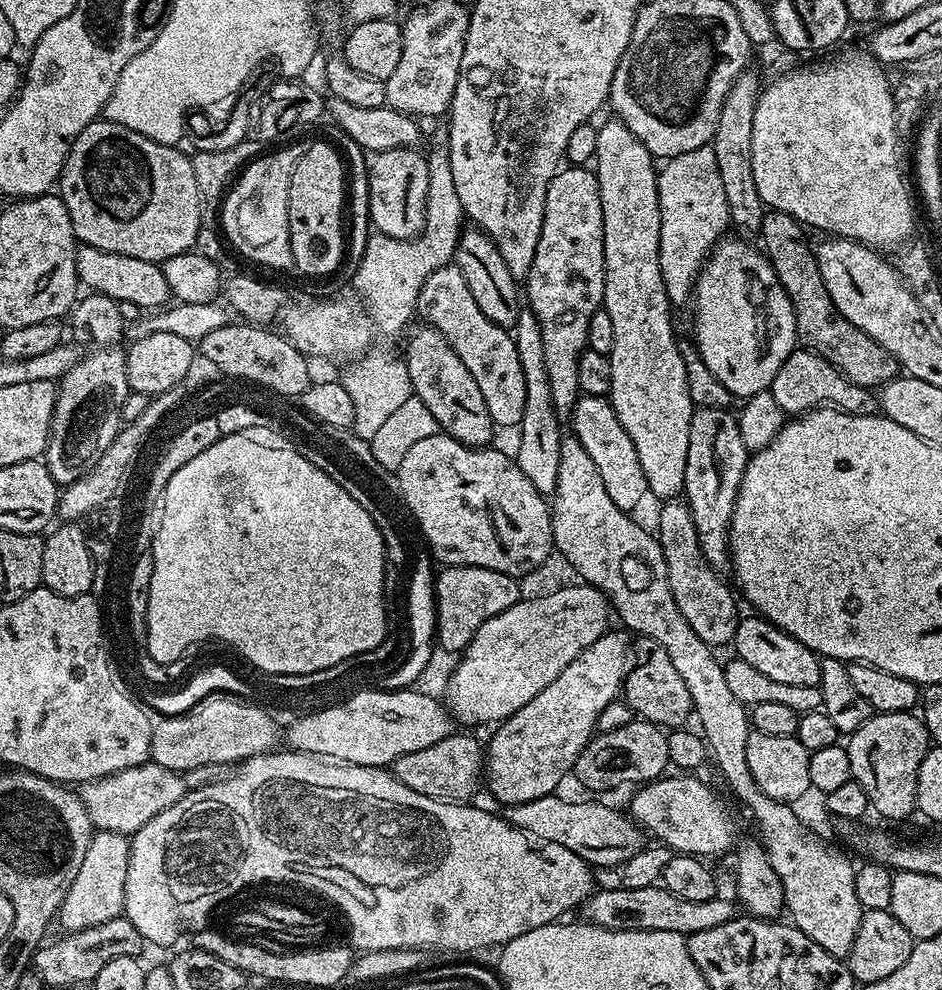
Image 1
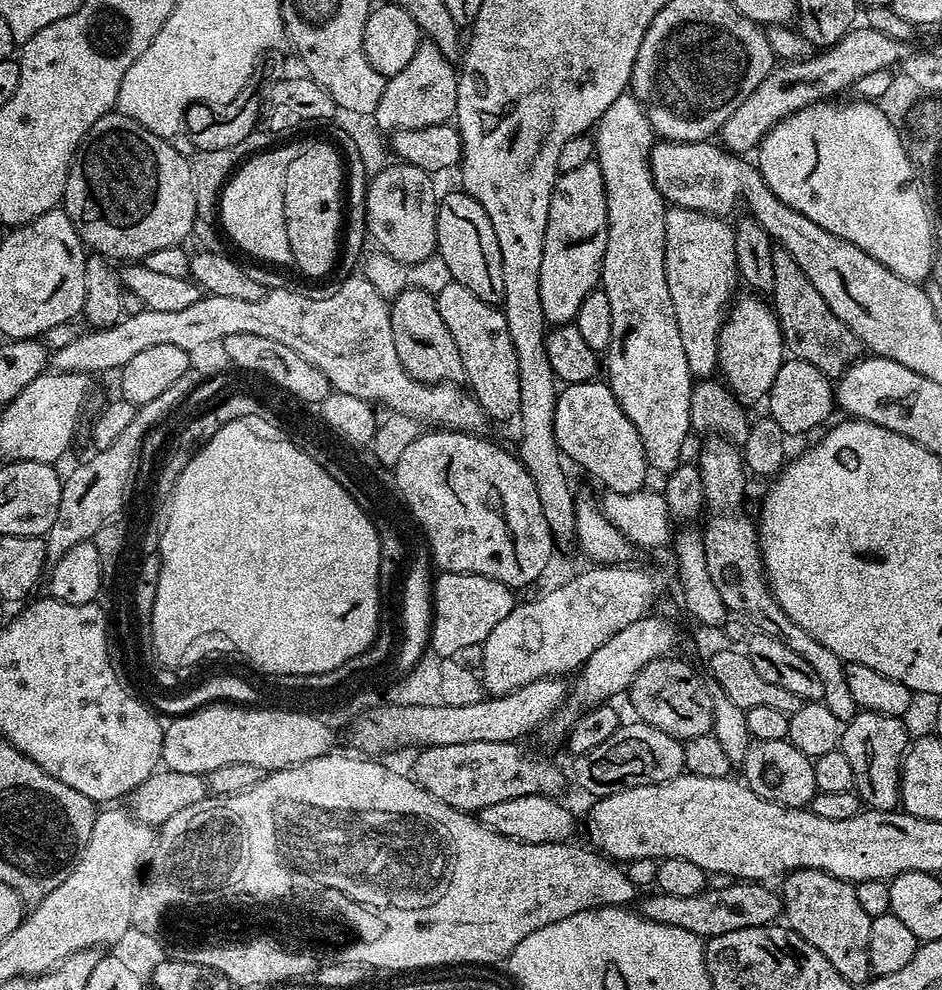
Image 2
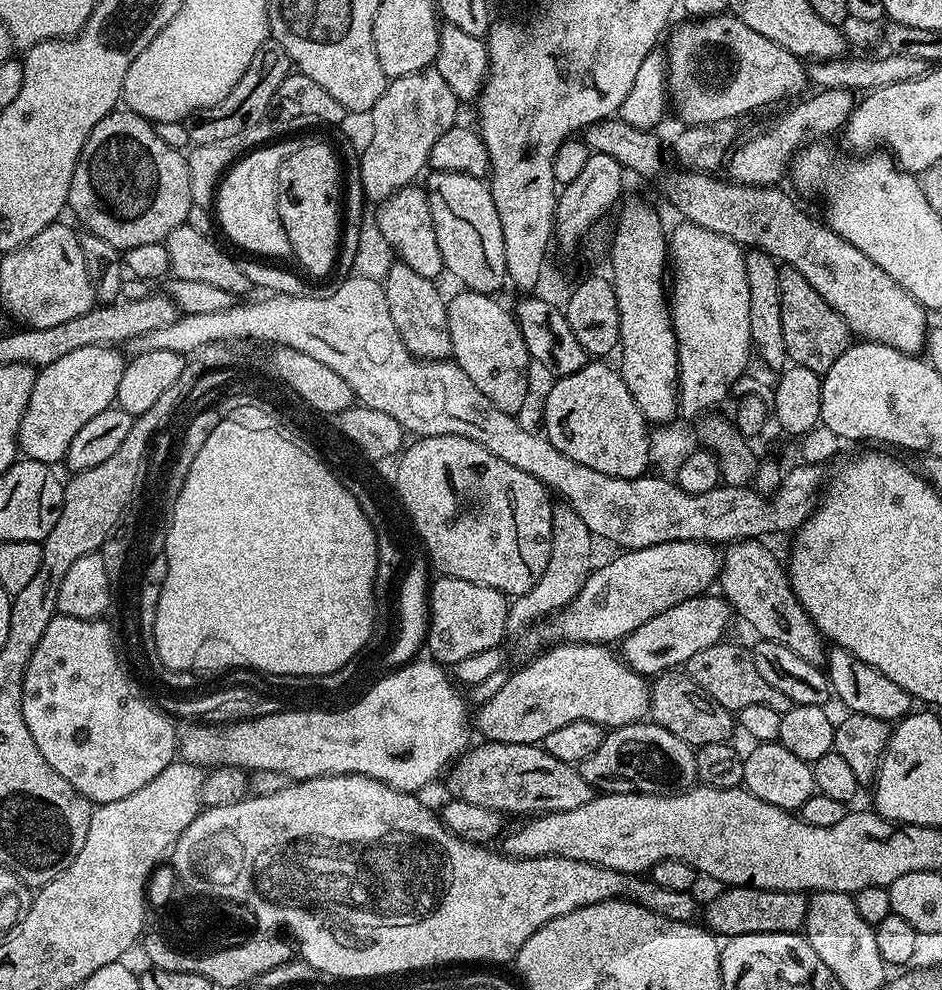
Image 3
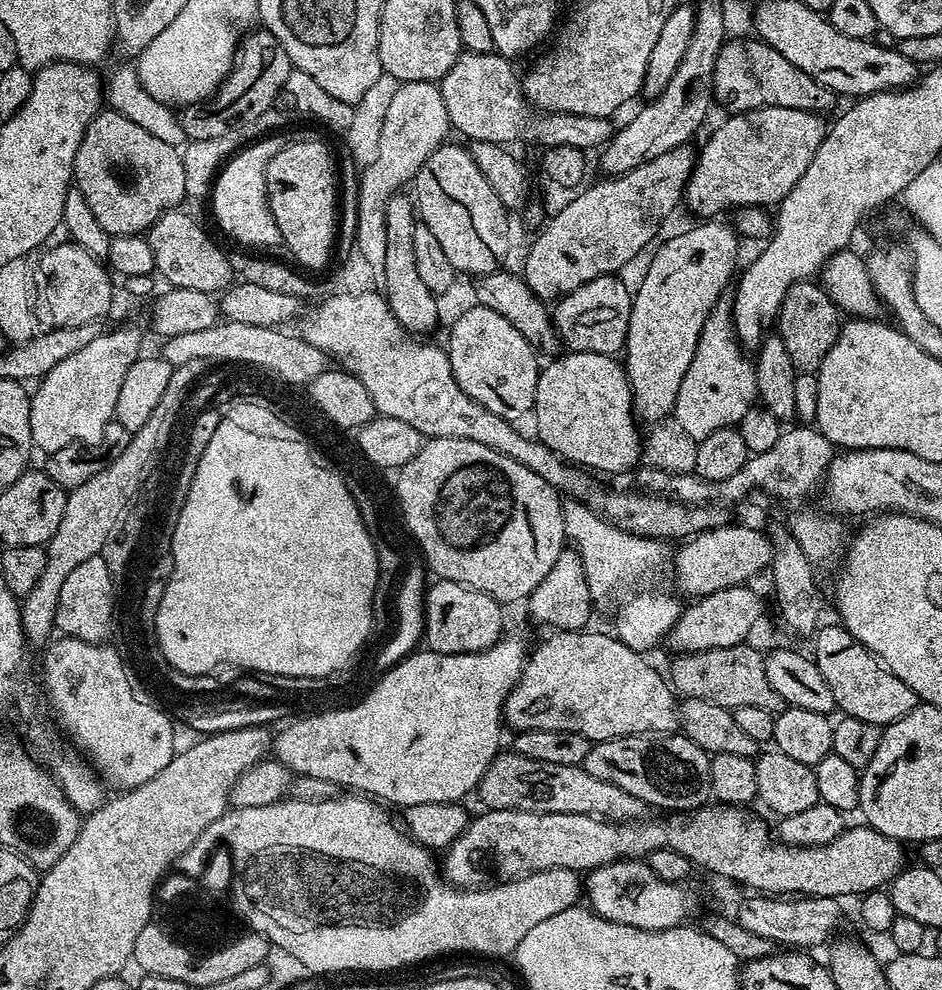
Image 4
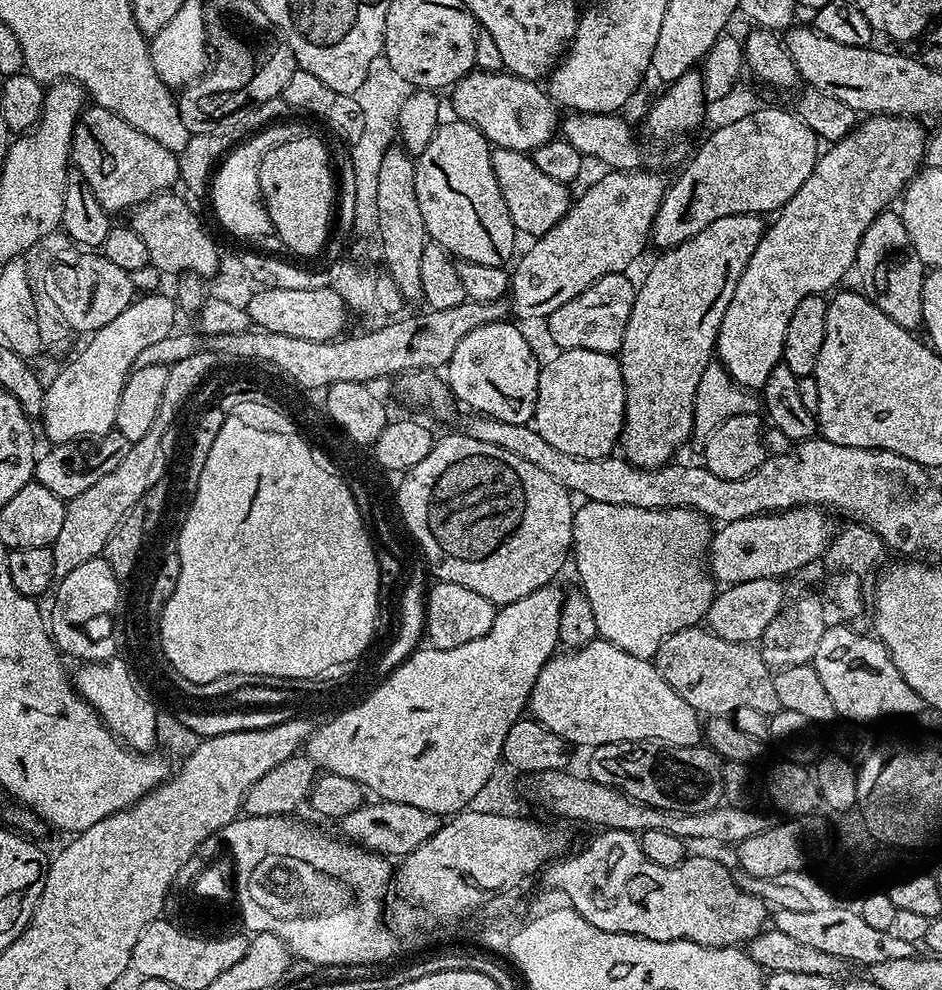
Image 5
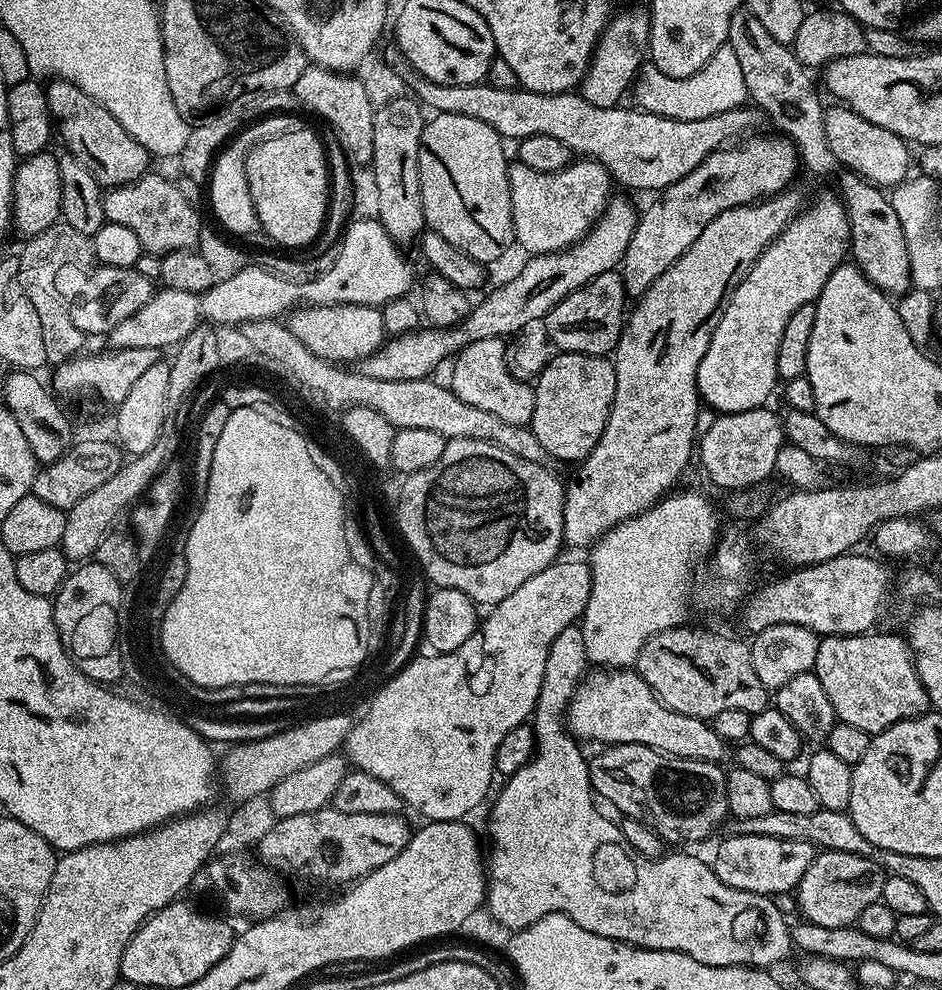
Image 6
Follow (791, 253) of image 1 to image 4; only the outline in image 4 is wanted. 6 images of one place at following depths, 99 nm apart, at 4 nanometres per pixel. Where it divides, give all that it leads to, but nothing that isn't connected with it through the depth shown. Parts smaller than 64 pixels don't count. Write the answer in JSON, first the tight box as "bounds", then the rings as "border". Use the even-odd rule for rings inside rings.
{"bounds":[778,279,842,374],"border":[[[811,279],[800,280],[786,290],[786,298],[780,307],[778,335],[786,342],[786,351],[794,366],[801,373],[815,374],[820,371],[826,354],[835,346],[840,333],[842,313],[819,283]]]}

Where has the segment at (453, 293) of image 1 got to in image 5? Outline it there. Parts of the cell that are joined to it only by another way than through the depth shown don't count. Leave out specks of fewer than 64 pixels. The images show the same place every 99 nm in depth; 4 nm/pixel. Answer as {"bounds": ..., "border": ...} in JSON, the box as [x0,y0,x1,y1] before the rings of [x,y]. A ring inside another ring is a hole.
{"bounds":[446,318,542,423],"border":[[[501,318],[478,326],[454,346],[454,354],[446,365],[446,383],[452,389],[453,397],[460,400],[473,413],[491,416],[493,420],[529,423],[536,414],[538,398],[538,378],[542,367],[536,361],[528,340],[515,328],[515,323],[507,324]]]}

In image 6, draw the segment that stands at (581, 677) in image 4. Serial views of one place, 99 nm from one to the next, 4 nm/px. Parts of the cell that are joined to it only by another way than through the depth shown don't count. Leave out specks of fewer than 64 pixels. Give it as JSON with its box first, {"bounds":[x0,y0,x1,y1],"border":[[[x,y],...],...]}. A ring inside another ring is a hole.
{"bounds":[566,668,729,764],"border":[[[609,668],[607,670],[592,670],[576,685],[576,692],[568,703],[566,711],[568,731],[576,737],[577,741],[597,740],[597,745],[609,744],[641,744],[651,748],[659,748],[667,756],[677,756],[687,760],[701,760],[711,764],[720,764],[723,756],[727,754],[729,745],[712,729],[707,720],[690,718],[686,714],[678,714],[670,710],[646,686],[646,682],[632,668]]]}

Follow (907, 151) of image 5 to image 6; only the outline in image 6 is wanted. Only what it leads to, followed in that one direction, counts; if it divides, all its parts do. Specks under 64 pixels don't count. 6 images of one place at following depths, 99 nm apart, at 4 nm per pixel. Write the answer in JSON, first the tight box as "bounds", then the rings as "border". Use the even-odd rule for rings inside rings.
{"bounds":[696,191,850,414],"border":[[[835,191],[824,192],[807,208],[808,205],[784,227],[778,238],[772,240],[768,249],[742,278],[734,294],[728,297],[722,318],[718,318],[718,326],[714,326],[710,346],[706,346],[702,362],[698,362],[696,390],[701,401],[717,414],[745,412],[769,403],[776,384],[778,388],[778,345],[782,343],[782,330],[786,330],[786,322],[790,322],[798,306],[806,306],[820,297],[826,278],[830,278],[830,274],[834,274],[836,267],[845,263],[849,255],[850,225],[844,201],[839,195]]]}

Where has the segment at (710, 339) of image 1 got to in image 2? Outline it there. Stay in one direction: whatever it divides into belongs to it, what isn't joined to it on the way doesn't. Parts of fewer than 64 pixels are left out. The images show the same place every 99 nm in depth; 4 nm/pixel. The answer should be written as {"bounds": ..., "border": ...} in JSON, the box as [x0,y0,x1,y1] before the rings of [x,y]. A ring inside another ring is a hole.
{"bounds":[718,294,786,406],"border":[[[747,294],[727,309],[724,325],[718,338],[718,365],[723,383],[732,389],[745,405],[752,406],[755,400],[763,401],[774,382],[774,374],[784,364],[786,349],[780,323],[767,299],[756,294]]]}

